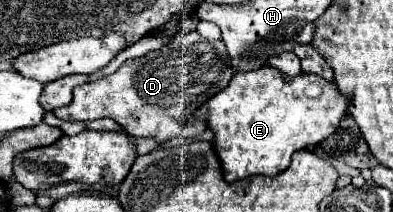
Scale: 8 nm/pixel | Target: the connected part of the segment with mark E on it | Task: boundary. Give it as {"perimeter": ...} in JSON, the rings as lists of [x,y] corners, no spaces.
{"perimeter":[[[262,66],[236,72],[220,94],[196,110],[196,118],[214,130],[214,146],[222,160],[224,178],[236,182],[252,174],[276,176],[284,172],[294,152],[312,148],[338,130],[340,120],[348,114],[348,104],[350,96],[340,94],[336,82],[306,72],[288,78],[272,66]]]}

